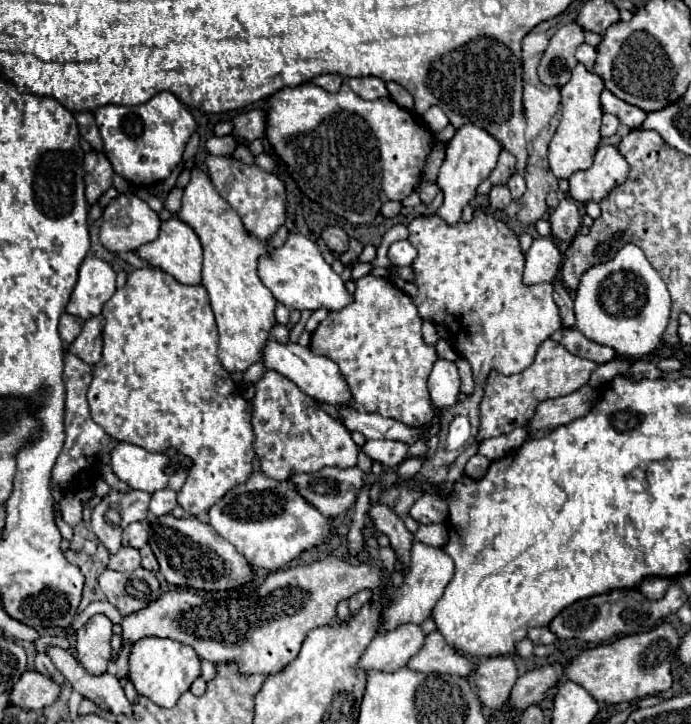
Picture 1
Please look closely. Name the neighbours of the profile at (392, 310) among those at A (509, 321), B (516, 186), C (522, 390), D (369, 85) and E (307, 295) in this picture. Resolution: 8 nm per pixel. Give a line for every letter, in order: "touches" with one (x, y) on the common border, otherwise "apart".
A: touches (416, 308)
B: apart
C: apart
D: apart
E: touches (344, 306)

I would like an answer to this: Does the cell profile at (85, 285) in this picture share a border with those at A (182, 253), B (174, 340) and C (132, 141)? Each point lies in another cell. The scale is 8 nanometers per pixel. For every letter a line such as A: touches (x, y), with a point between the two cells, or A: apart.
A: apart
B: touches (108, 300)
C: apart

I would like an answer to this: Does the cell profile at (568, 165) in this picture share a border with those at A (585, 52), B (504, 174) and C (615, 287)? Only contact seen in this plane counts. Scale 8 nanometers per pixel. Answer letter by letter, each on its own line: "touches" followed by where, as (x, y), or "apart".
A: touches (585, 66)
B: apart
C: apart

